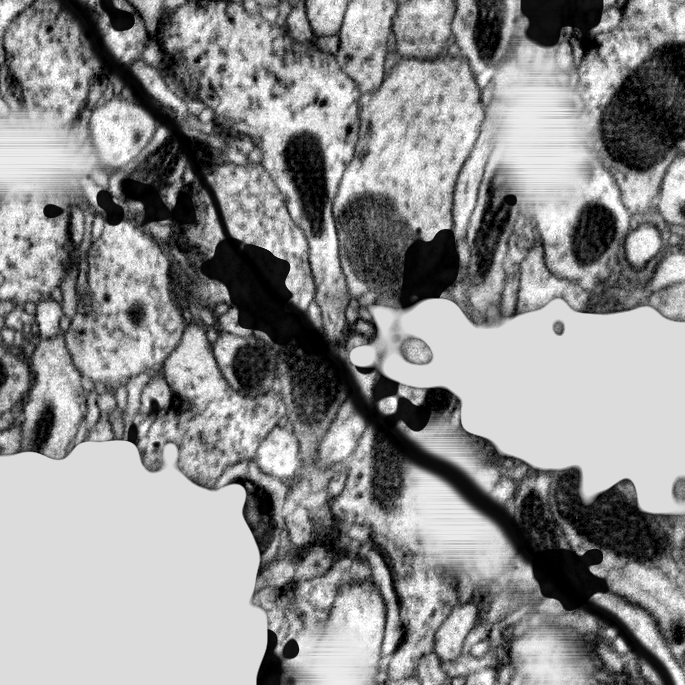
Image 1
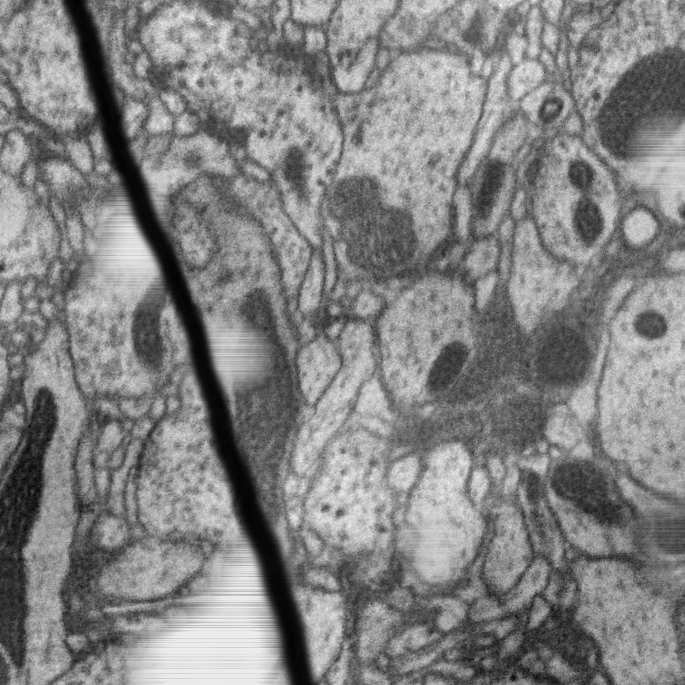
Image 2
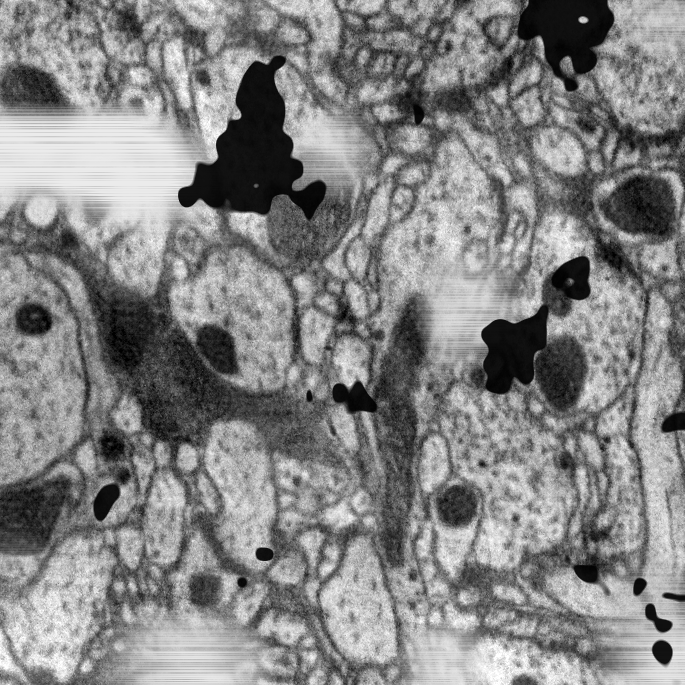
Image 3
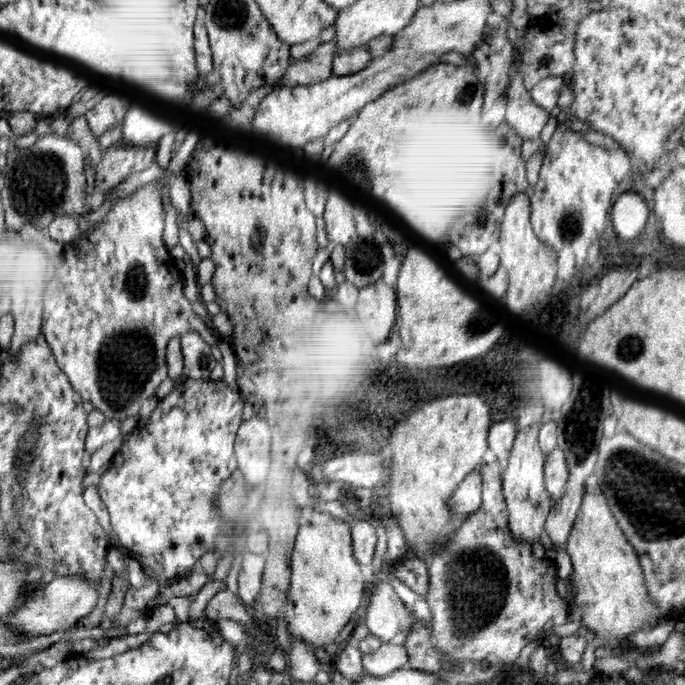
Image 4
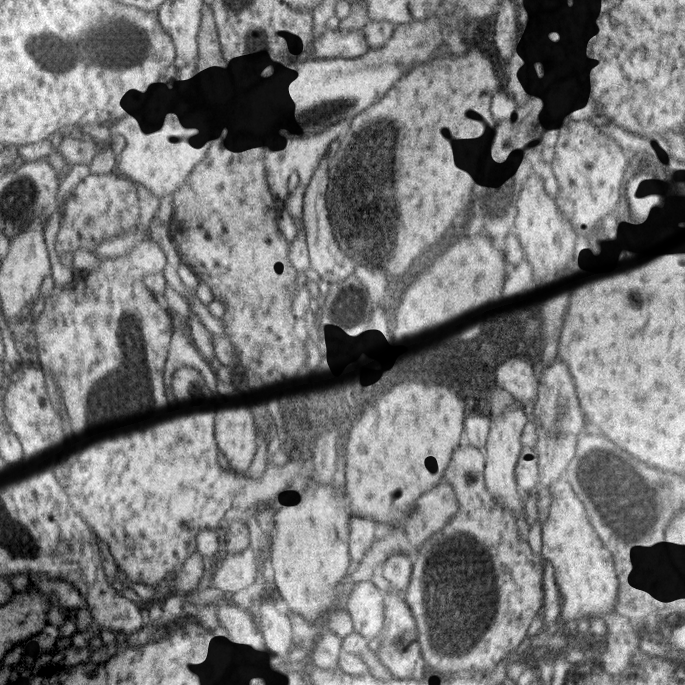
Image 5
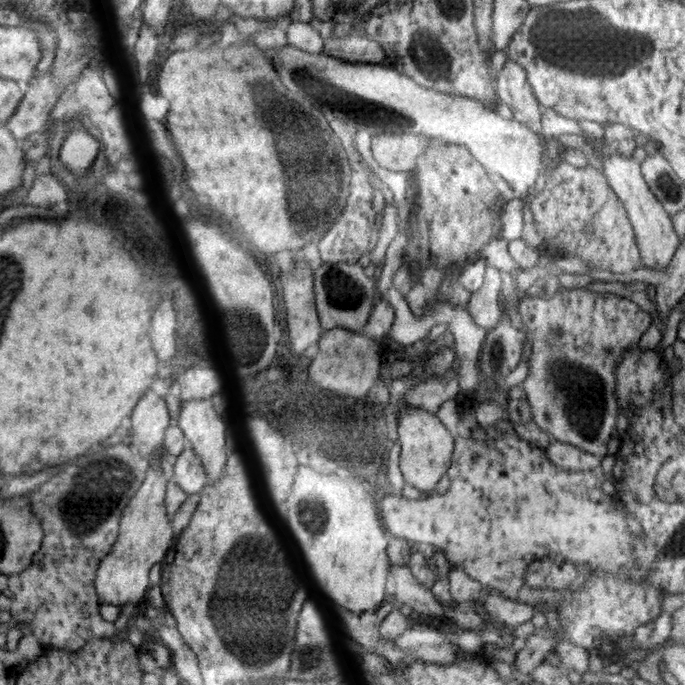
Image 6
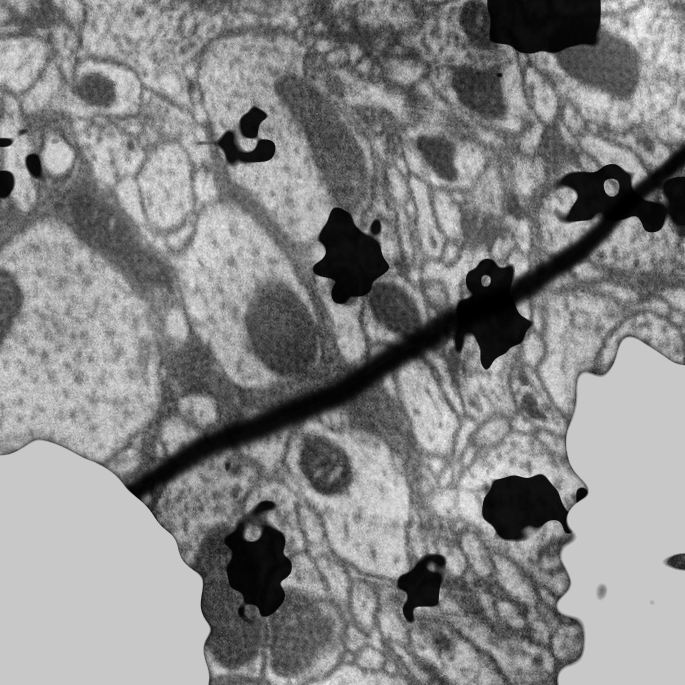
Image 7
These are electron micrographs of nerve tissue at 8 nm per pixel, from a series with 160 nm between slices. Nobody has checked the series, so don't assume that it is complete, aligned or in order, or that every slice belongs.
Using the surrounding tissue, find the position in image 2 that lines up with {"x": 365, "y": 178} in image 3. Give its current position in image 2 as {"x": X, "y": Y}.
{"x": 305, "y": 183}

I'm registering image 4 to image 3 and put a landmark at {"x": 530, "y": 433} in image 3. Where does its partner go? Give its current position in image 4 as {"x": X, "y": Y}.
{"x": 160, "y": 421}

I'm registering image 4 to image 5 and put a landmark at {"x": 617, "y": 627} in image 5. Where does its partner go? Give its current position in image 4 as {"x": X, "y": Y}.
{"x": 626, "y": 626}

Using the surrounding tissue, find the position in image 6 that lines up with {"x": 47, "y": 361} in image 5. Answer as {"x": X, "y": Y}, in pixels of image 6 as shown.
{"x": 636, "y": 347}

